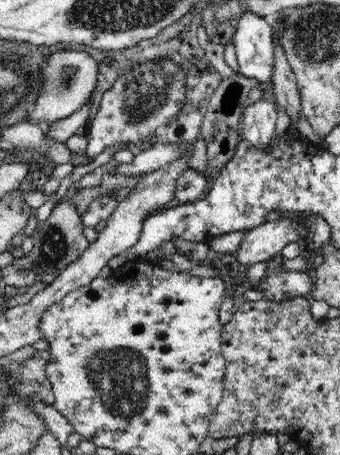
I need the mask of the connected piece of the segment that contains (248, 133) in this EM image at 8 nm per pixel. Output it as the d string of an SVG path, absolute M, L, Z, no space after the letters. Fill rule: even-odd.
M267 98L243 108L240 131L244 140L257 148L266 148L272 141L276 129L277 106Z

